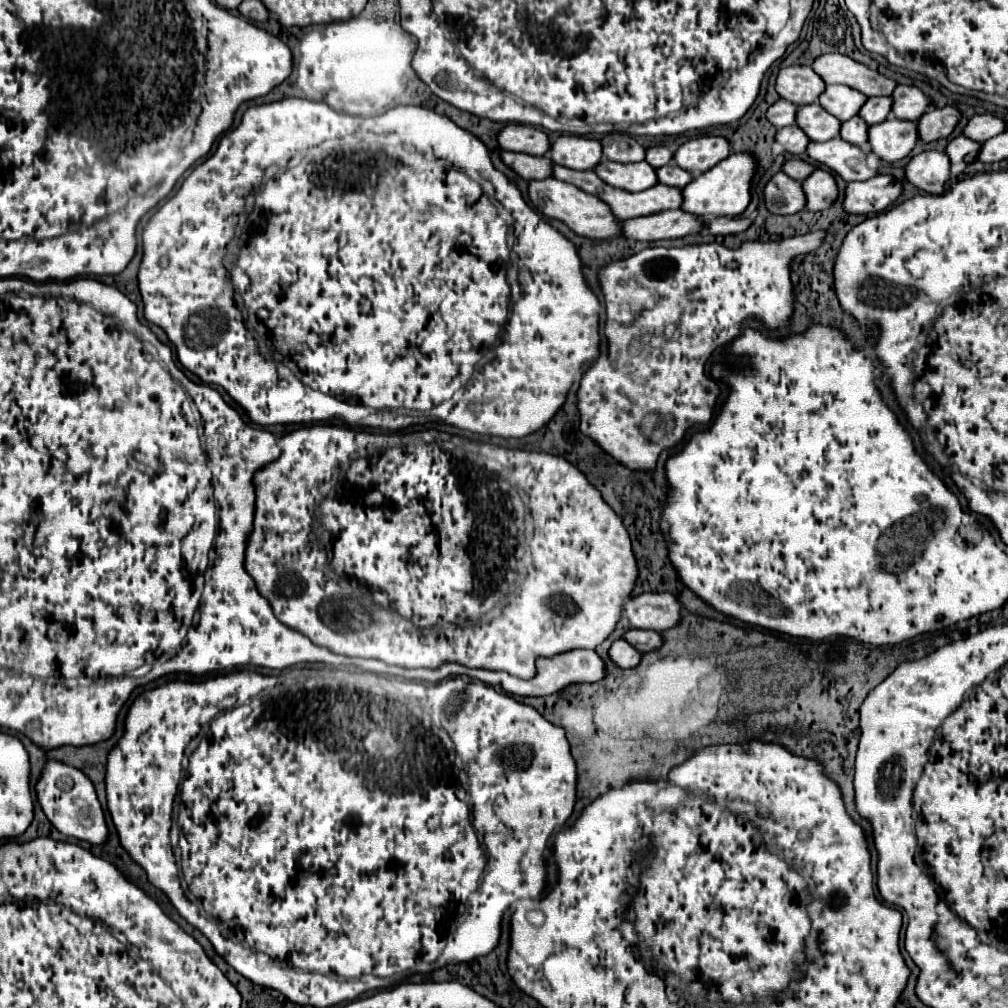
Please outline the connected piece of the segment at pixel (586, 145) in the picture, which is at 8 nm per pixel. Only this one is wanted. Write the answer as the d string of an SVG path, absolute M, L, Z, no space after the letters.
M560 136L550 144L550 158L572 170L592 170L602 160L602 148L592 138Z

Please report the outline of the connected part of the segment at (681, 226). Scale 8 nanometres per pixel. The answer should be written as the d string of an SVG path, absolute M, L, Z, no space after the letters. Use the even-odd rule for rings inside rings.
M662 210L650 216L628 218L620 222L622 236L634 240L668 240L700 232L704 226L698 218L680 210Z

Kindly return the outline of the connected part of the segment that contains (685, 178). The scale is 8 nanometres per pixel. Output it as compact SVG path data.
M666 164L662 168L656 168L656 176L660 184L674 186L674 188L684 188L692 180L690 174L686 174L682 168L676 168L676 164Z

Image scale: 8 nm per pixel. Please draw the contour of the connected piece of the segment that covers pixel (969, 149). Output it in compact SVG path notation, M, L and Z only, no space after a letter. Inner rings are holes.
M958 136L950 140L946 146L946 156L950 158L952 166L958 166L958 164L966 166L968 162L974 162L978 152L980 152L980 144L974 140L968 140L966 136Z

